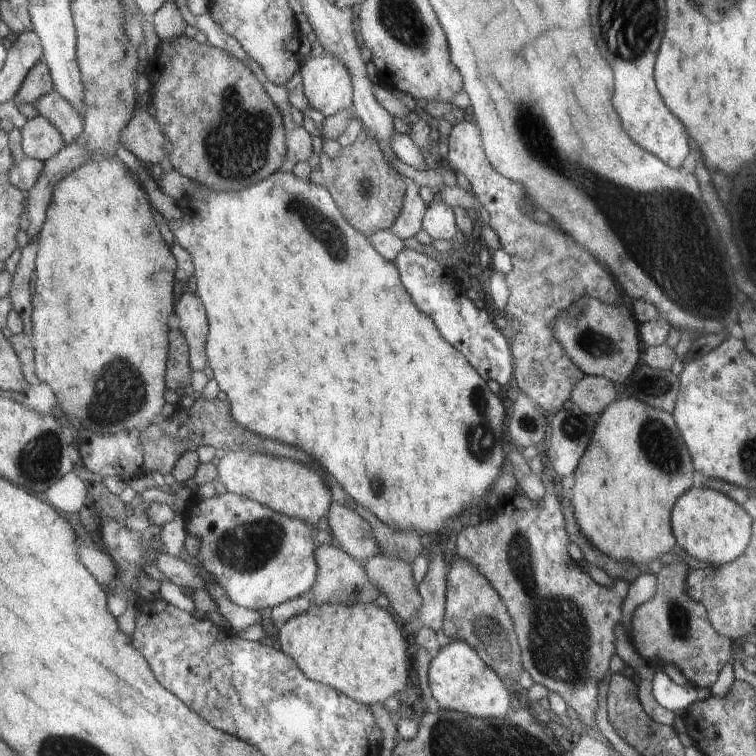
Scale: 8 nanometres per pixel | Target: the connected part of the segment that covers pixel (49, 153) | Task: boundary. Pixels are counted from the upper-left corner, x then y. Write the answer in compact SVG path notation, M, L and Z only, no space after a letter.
M43 115L31 118L24 126L23 146L27 157L44 162L67 148L62 132Z

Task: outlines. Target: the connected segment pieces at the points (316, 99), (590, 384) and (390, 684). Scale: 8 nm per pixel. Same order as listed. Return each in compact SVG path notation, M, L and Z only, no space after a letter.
M322 54L302 61L304 95L319 115L332 117L338 110L353 108L353 86L348 69L338 58Z
M586 375L585 379L582 379L573 389L572 399L569 401L569 404L580 408L582 412L589 416L599 416L610 402L616 400L616 388L614 385L612 381L604 377Z
M326 604L314 608L314 612L309 609L280 624L278 638L283 652L298 660L298 668L302 668L310 680L330 684L352 700L380 704L392 694L406 690L408 666L402 632L386 610L372 604L356 608Z

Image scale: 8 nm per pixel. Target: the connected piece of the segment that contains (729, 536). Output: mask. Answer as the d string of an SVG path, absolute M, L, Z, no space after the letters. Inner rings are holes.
M692 488L678 500L678 508L674 508L674 536L678 536L678 544L698 560L706 562L722 562L728 560L728 548L730 548L730 562L744 554L748 548L748 542L752 538L750 534L750 516L730 498L720 496L720 492L714 492L710 488ZM722 552L722 554L712 554ZM722 556L722 558L712 558Z

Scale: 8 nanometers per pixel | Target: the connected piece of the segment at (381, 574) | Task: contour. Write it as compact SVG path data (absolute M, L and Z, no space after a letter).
M374 556L361 562L366 570L366 576L370 576L374 588L378 588L390 601L394 612L413 623L416 613L422 606L422 596L418 593L417 584L412 580L412 570L408 560L388 559L386 556Z

